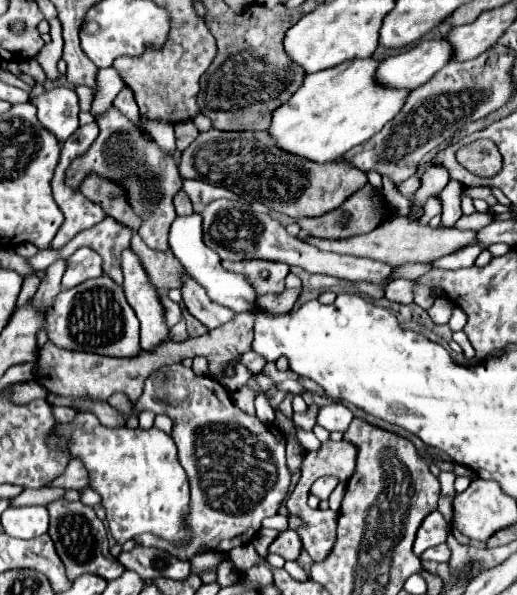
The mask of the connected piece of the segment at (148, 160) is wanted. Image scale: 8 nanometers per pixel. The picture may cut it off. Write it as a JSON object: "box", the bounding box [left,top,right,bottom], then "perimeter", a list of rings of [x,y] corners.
{"box":[68,106,182,250],"perimeter":[[[114,106],[102,114],[98,120],[100,136],[92,144],[92,150],[84,158],[78,158],[68,168],[68,186],[78,188],[88,170],[96,170],[96,174],[104,174],[104,178],[112,178],[120,182],[128,190],[128,198],[132,208],[144,218],[144,226],[140,226],[138,234],[152,250],[168,250],[168,230],[176,218],[172,198],[182,188],[182,176],[178,174],[176,162],[168,158],[152,140],[146,140],[140,130],[122,116]]]}

